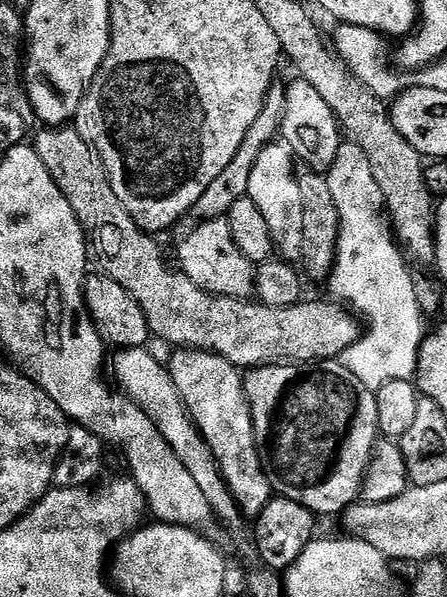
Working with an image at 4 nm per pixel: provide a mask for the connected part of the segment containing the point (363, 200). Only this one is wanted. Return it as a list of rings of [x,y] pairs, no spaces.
[[[342,140],[327,176],[335,207],[339,207],[339,239],[333,271],[327,278],[328,296],[351,307],[354,314],[363,318],[364,325],[361,338],[343,354],[343,364],[355,379],[374,391],[392,380],[412,382],[427,326],[421,322],[423,314],[415,295],[414,274],[405,270],[406,258],[393,236],[385,200],[375,175],[371,175],[363,147]]]

